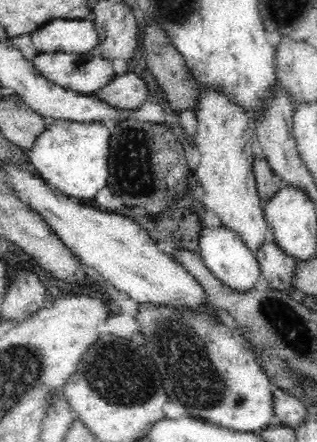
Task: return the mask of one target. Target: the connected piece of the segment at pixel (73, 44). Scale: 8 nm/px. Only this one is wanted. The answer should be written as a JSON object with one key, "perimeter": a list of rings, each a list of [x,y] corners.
{"perimeter":[[[56,17],[46,26],[34,30],[32,44],[37,54],[55,52],[84,53],[98,46],[99,38],[94,21],[87,19],[64,20]]]}

